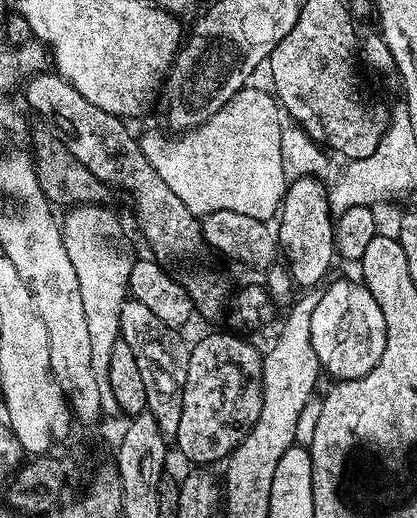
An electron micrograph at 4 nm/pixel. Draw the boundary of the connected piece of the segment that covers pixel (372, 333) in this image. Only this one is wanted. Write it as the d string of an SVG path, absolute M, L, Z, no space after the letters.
M337 281L318 298L311 318L311 332L320 366L338 380L359 379L368 374L385 349L385 319L376 299L366 284L359 281Z

